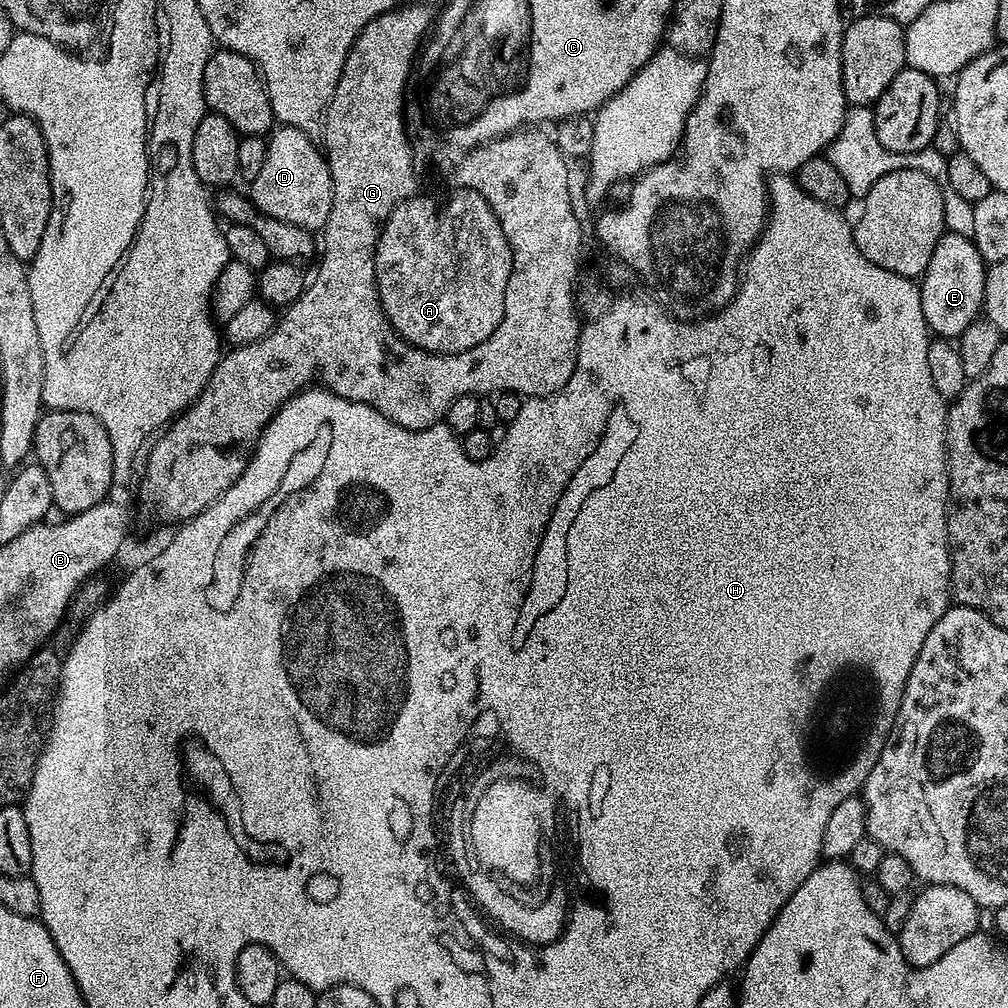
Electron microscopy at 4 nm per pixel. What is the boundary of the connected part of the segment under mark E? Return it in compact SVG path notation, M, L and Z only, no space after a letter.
M947 231L940 236L920 280L923 316L929 329L942 338L958 338L979 317L984 303L986 263L973 241Z

